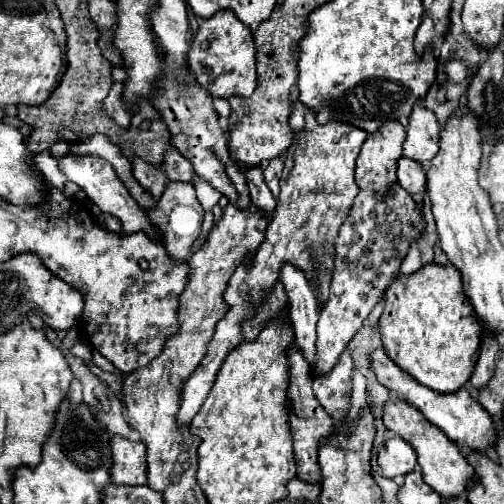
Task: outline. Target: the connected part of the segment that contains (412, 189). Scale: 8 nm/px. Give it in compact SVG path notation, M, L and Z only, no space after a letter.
M402 157L398 161L398 181L412 195L426 193L426 171L420 163L416 163L412 159Z

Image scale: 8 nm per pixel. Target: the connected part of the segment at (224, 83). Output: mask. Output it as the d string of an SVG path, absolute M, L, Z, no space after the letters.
M228 9L214 13L200 23L192 49L188 49L188 67L192 67L196 79L212 97L250 97L256 89L256 49L252 31Z

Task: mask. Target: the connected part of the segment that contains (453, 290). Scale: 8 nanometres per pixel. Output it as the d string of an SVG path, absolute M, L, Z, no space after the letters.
M424 265L412 275L398 275L386 289L386 309L380 317L380 335L384 349L402 371L438 393L454 393L468 383L476 365L476 357L480 353L482 331L484 327L480 321L476 321L476 315L468 305L468 297L464 297L460 271L454 265Z

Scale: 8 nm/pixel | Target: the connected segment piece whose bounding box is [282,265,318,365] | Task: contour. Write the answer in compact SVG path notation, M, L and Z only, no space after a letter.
M292 265L282 267L282 283L290 301L290 321L294 327L294 339L308 359L314 365L316 353L316 323L318 323L318 303L316 295L306 281L304 273Z

